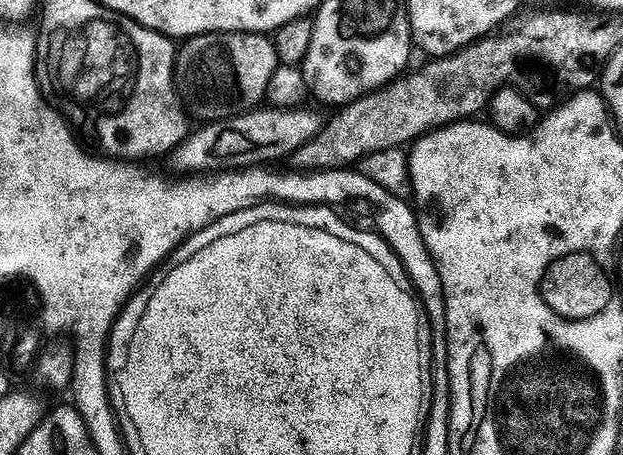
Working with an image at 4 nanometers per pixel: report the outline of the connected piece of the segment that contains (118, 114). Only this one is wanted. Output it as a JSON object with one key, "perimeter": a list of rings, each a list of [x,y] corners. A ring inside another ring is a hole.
{"perimeter":[[[137,95],[131,109],[109,109],[105,115],[91,112],[87,121],[95,121],[95,129],[99,129],[96,146],[101,146],[106,156],[117,161],[137,161],[133,159],[145,159],[148,155],[168,156],[187,138],[186,112],[174,103],[167,101],[167,107],[155,107],[155,99]]]}

